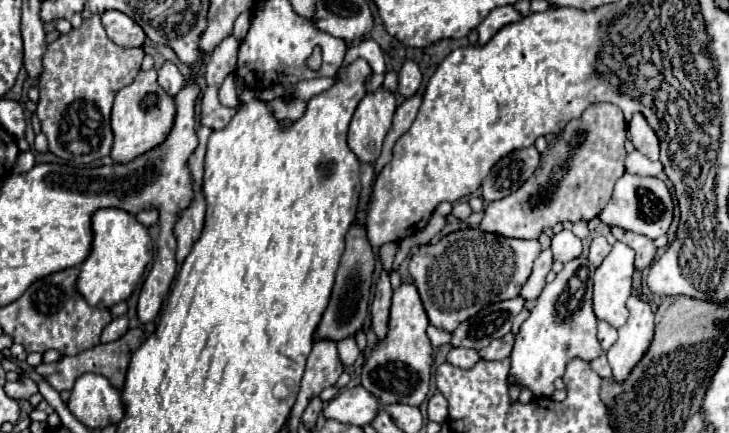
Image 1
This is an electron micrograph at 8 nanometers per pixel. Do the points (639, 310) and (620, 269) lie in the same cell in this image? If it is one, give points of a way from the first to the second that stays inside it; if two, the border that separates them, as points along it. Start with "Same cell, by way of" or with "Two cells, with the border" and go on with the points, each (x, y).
Two cells, with the border (617, 329), (620, 329), (628, 319), (629, 310), (627, 307), (627, 301), (628, 298), (632, 295)

